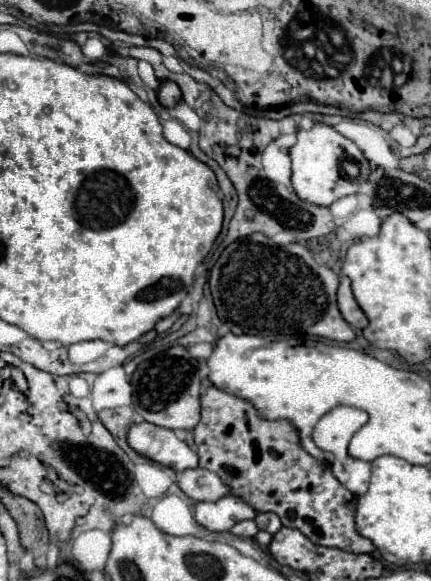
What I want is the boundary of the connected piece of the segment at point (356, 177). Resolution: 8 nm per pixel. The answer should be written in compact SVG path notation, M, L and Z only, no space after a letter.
M314 124L310 130L298 130L298 140L290 148L290 158L292 158L292 188L300 200L318 204L318 206L328 206L334 200L354 194L360 184L370 174L368 160L364 154L358 150L358 146L338 134L332 126L326 124Z

